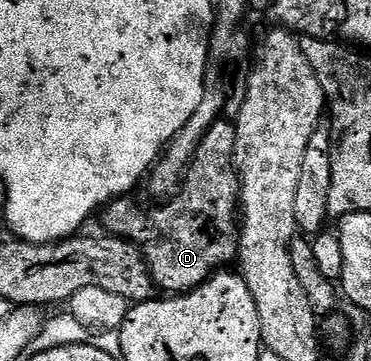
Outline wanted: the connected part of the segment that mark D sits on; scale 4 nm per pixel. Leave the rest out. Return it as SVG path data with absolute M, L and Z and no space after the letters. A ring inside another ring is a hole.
M220 119L204 135L196 155L186 166L186 175L180 188L165 203L158 203L155 209L146 210L137 205L134 197L127 195L110 202L101 214L102 225L107 234L125 237L138 246L146 260L148 271L154 277L154 284L163 294L181 295L199 289L215 273L235 264L238 255L238 231L240 228L240 190L238 169L234 166L237 124L233 120Z

